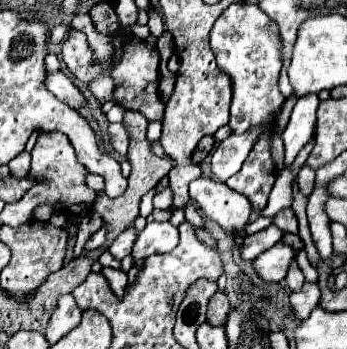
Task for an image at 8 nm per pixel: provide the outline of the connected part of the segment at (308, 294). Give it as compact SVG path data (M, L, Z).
M306 281L302 291L296 291L296 293L290 295L290 305L294 309L294 319L302 321L308 318L310 311L318 305L318 299L320 299L318 283Z

